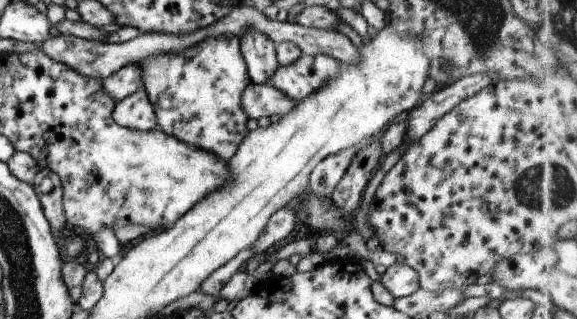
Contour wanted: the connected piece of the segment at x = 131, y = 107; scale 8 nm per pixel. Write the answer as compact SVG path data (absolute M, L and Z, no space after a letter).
M142 88L115 102L111 117L116 124L132 130L148 131L156 129L154 109Z

